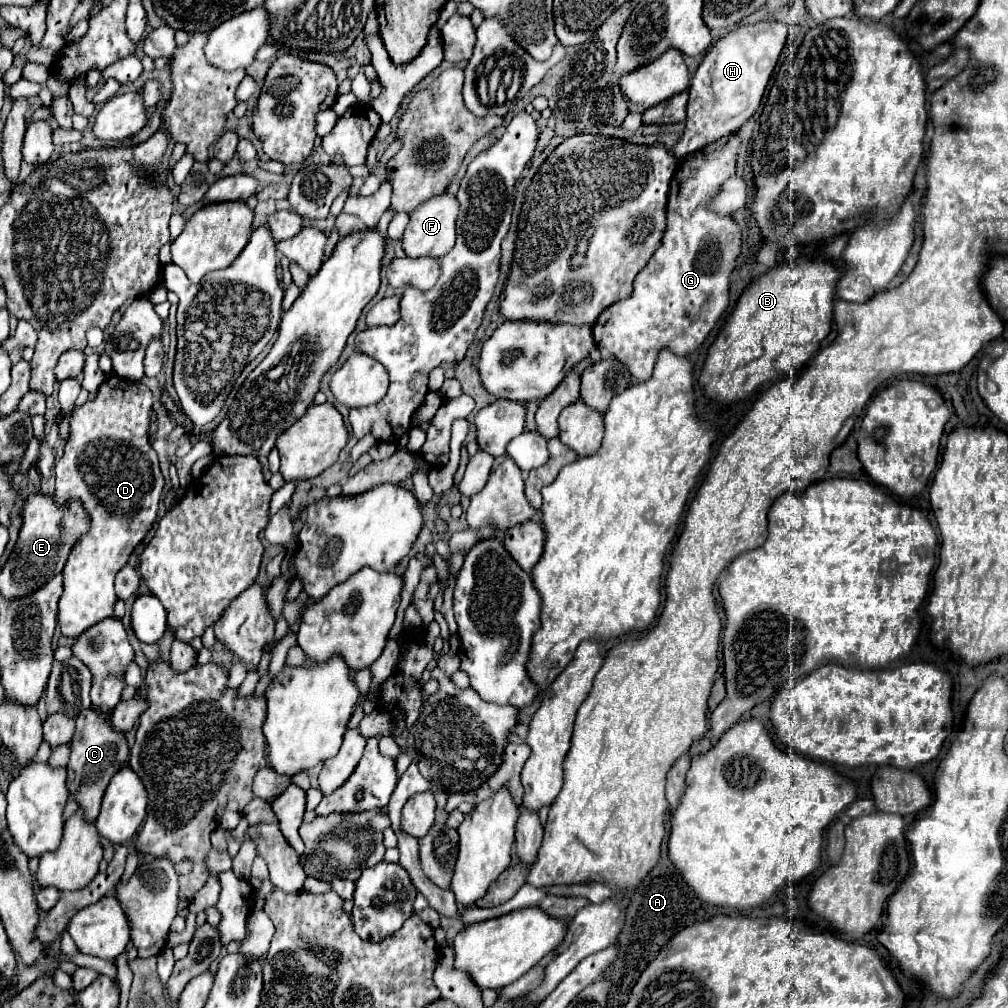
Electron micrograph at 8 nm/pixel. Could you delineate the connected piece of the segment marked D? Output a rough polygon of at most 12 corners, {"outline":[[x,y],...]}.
{"outline":[[107,379],[71,415],[59,505],[89,531],[63,567],[57,623],[111,617],[113,581],[163,491],[151,389]]}

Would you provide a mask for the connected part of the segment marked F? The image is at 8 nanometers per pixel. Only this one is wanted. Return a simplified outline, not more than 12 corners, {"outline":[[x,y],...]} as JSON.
{"outline":[[441,193],[411,213],[409,257],[443,257],[455,245],[459,201]]}

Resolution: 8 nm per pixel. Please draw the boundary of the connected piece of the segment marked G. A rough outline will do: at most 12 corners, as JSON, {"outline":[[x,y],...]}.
{"outline":[[741,137],[687,155],[667,231],[595,345],[653,373],[729,305],[741,227],[709,209]]}

